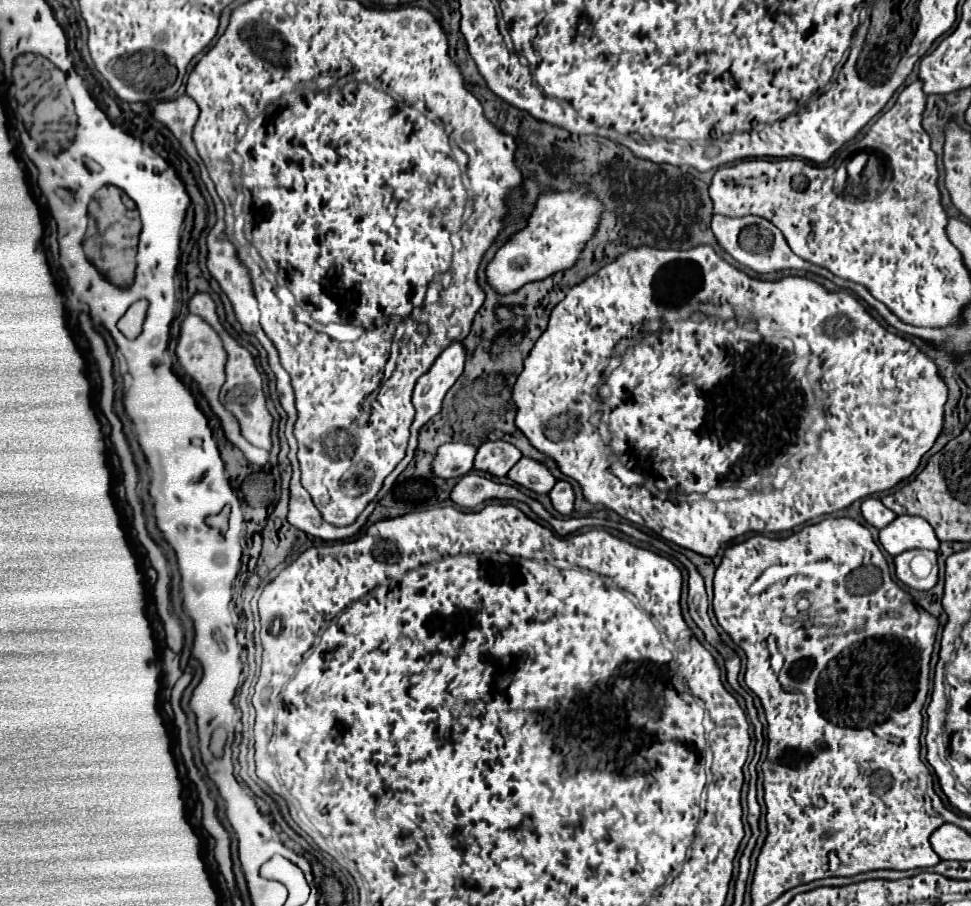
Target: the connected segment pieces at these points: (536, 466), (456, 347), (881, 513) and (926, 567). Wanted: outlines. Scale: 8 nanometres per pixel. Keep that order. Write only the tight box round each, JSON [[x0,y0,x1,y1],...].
[[508,458,556,494],[396,342,468,468],[862,498,896,530],[894,550,938,590]]

